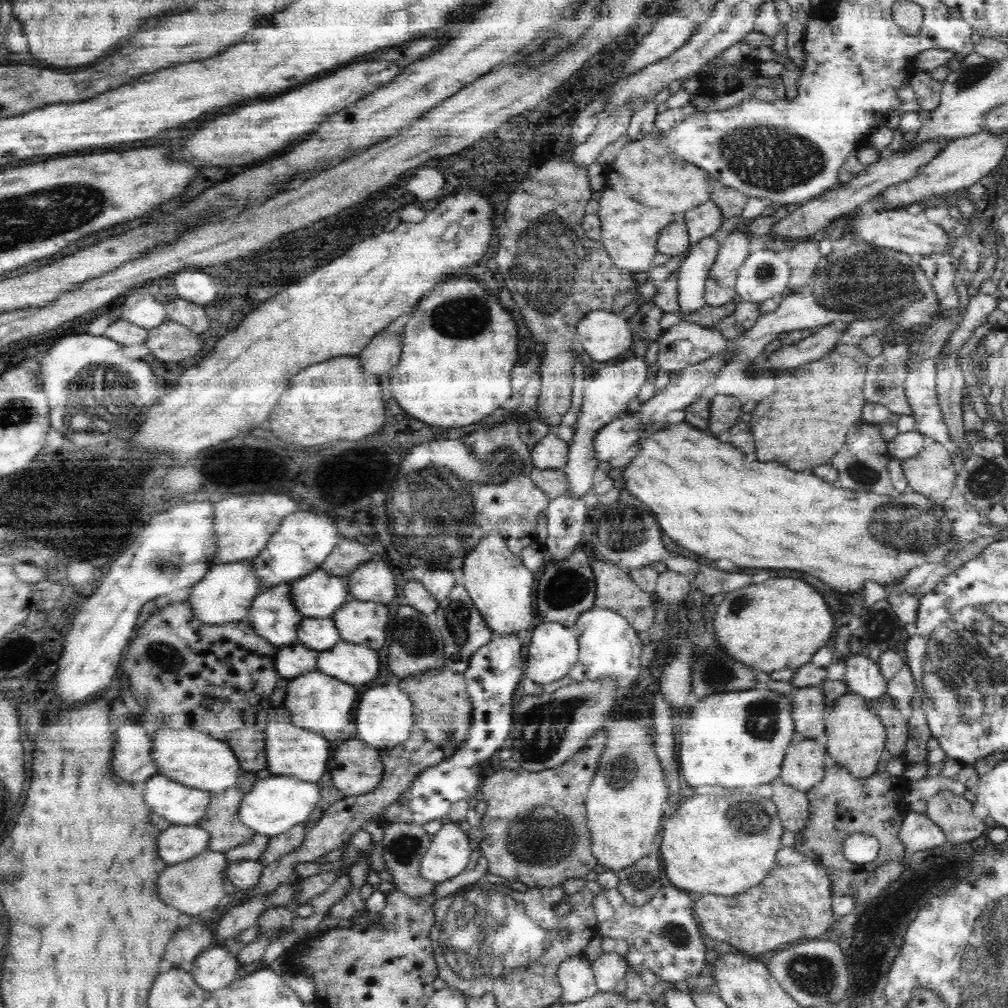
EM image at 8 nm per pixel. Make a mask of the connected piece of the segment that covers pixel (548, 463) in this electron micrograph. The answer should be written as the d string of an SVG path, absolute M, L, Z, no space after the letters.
M550 428L548 434L530 450L532 465L542 470L562 469L569 459L569 446Z

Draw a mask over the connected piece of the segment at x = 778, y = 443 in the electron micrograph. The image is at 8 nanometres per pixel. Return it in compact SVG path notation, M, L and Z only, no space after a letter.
M838 344L822 358L802 366L796 366L788 374L776 378L776 394L766 396L757 403L751 412L750 430L756 442L755 452L760 462L778 460L784 462L790 470L813 470L820 464L826 464L846 442L846 432L861 418L862 406L867 403L863 395L864 381L870 358L860 349L859 344Z

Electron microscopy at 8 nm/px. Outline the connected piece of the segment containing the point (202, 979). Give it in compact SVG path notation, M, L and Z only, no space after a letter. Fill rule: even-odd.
M215 943L193 960L189 973L204 991L213 993L238 978L239 966L237 955L226 949L226 943Z

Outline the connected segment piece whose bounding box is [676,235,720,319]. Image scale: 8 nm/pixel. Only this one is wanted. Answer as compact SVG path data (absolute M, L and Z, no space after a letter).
M712 235L697 241L691 246L685 255L685 260L681 263L681 267L676 272L677 290L678 290L678 315L684 319L685 314L700 310L706 301L704 301L704 288L710 268L714 265L719 252L720 241Z

